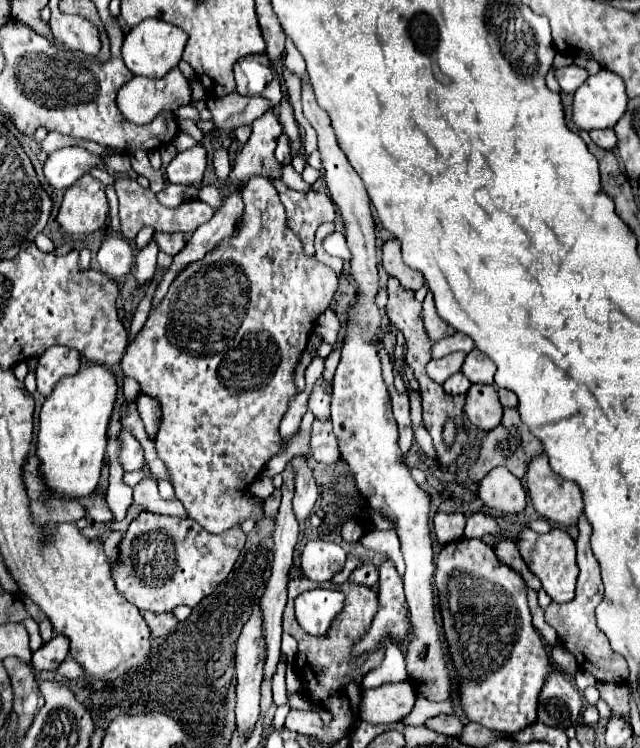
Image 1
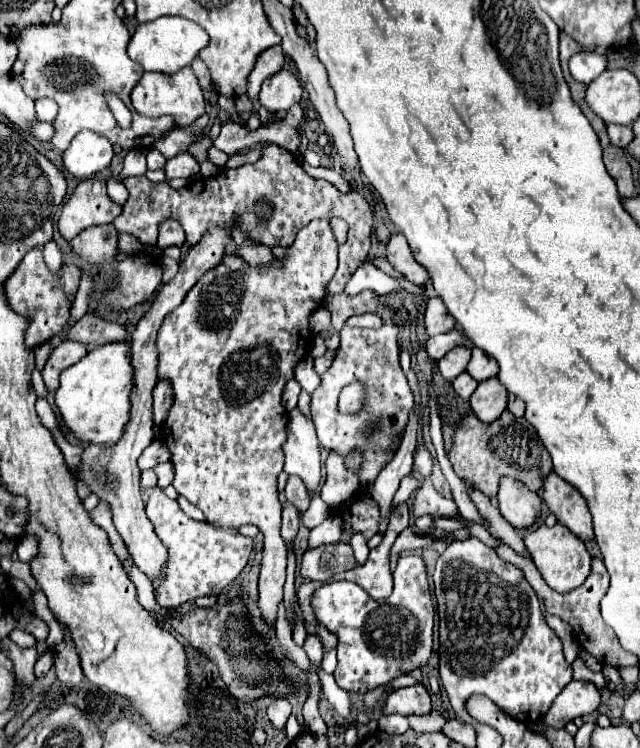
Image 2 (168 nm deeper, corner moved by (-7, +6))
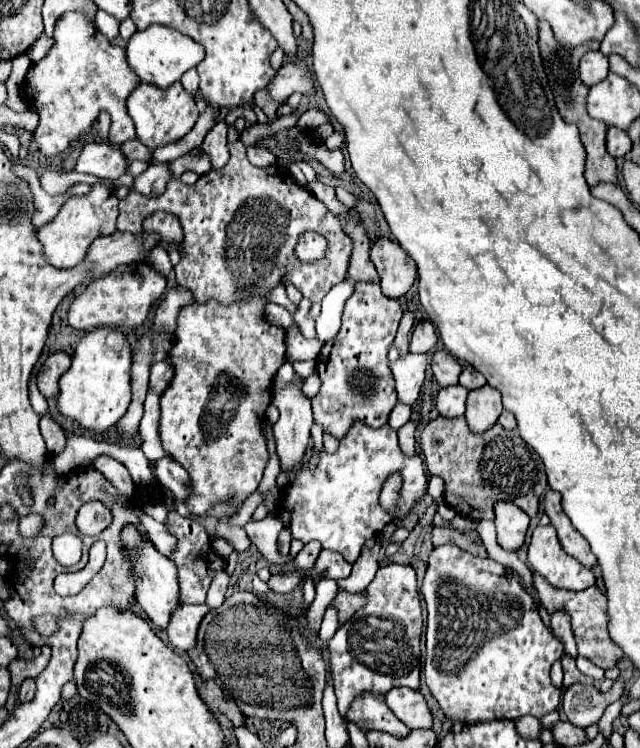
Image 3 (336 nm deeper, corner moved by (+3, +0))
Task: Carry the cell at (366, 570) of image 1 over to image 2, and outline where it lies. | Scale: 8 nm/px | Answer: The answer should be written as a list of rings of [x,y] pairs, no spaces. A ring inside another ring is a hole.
[[[405,529],[397,541],[393,543],[391,547],[391,555],[397,555],[397,553],[403,553],[407,549],[421,549],[421,547],[427,547],[431,543],[431,537],[427,535],[415,535],[411,529]]]

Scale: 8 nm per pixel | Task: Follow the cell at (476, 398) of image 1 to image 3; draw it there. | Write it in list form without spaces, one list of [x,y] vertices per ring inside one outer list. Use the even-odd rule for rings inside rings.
[[[483,385],[481,389],[469,391],[465,417],[467,417],[469,429],[473,433],[481,433],[481,431],[487,431],[489,427],[493,427],[497,423],[501,411],[503,411],[501,393],[495,387]]]

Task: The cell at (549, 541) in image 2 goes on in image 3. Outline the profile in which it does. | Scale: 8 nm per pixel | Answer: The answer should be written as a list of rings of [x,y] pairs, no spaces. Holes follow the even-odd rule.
[[[551,525],[537,527],[529,545],[529,563],[531,569],[545,577],[557,589],[583,591],[595,585],[595,575],[583,567],[577,559],[567,555],[557,539],[557,533]]]

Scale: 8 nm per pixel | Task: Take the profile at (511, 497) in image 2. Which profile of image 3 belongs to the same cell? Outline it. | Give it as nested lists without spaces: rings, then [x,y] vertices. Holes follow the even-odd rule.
[[[499,501],[495,505],[495,527],[497,527],[497,541],[507,551],[517,551],[529,527],[529,515],[521,511],[517,505],[509,501]]]

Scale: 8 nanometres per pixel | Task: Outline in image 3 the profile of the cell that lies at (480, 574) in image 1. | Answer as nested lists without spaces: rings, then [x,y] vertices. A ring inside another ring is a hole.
[[[453,543],[431,551],[421,587],[427,605],[427,653],[425,683],[453,721],[467,725],[491,719],[519,719],[523,715],[541,717],[559,705],[559,689],[551,685],[549,671],[563,655],[563,643],[543,623],[533,597],[525,587],[491,559],[479,559]]]

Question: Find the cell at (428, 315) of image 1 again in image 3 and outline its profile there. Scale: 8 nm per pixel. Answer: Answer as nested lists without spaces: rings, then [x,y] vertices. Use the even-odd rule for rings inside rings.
[[[419,321],[413,327],[411,333],[411,341],[409,341],[409,353],[427,353],[429,349],[433,349],[437,343],[437,331],[429,321]]]

